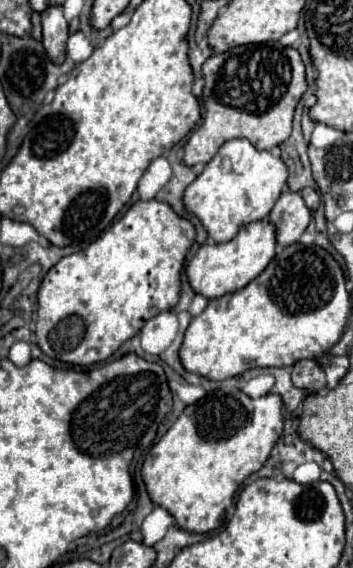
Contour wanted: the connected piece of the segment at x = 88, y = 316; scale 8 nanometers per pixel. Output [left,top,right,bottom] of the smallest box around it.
[36,199,196,365]

